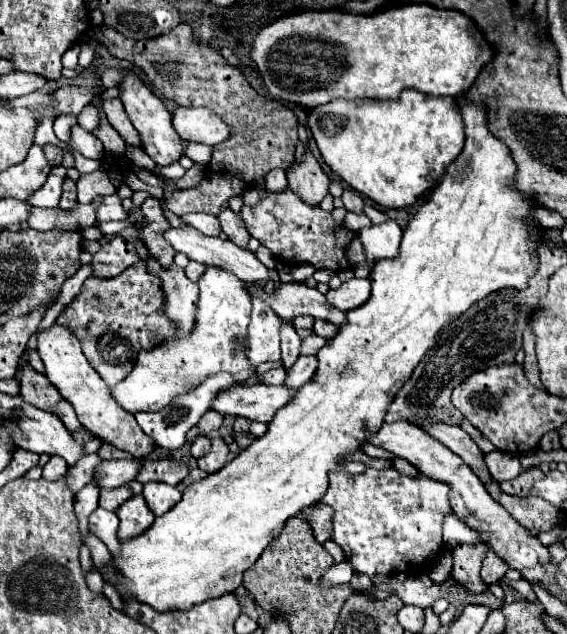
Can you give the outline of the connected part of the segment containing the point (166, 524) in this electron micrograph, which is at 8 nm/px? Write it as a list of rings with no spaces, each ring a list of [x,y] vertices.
[[[461,98],[459,108],[465,122],[465,148],[457,160],[449,164],[429,200],[405,228],[399,254],[373,264],[369,274],[371,298],[361,308],[347,312],[347,324],[319,350],[319,368],[315,376],[297,390],[293,404],[287,404],[277,412],[269,422],[265,436],[257,438],[219,472],[189,484],[181,502],[155,518],[149,530],[121,542],[119,554],[111,560],[117,576],[115,580],[109,580],[121,596],[135,598],[137,602],[165,612],[189,610],[209,598],[235,592],[241,586],[243,572],[253,568],[267,544],[281,534],[283,524],[299,514],[301,508],[317,504],[323,498],[329,484],[327,474],[333,472],[333,468],[339,468],[341,458],[365,442],[365,428],[371,432],[381,428],[393,396],[413,374],[425,352],[435,346],[439,330],[491,292],[527,288],[529,278],[539,268],[537,248],[545,244],[545,228],[539,222],[529,220],[539,206],[529,194],[517,188],[517,164],[507,144],[491,134],[487,106]]]

